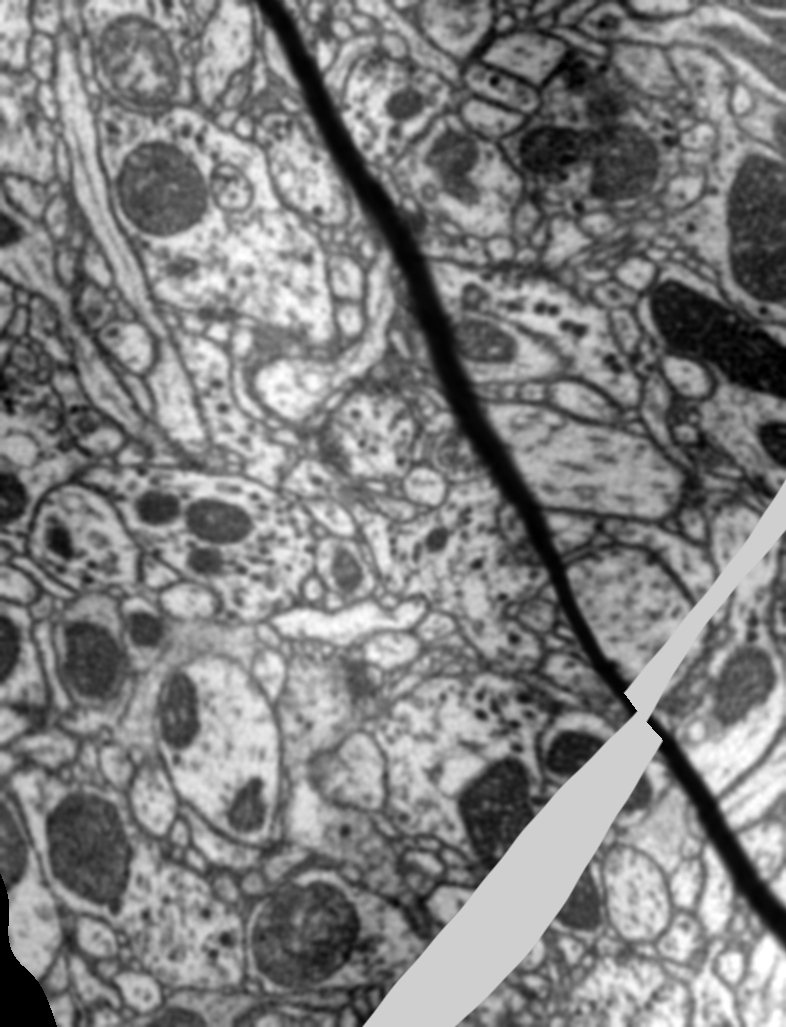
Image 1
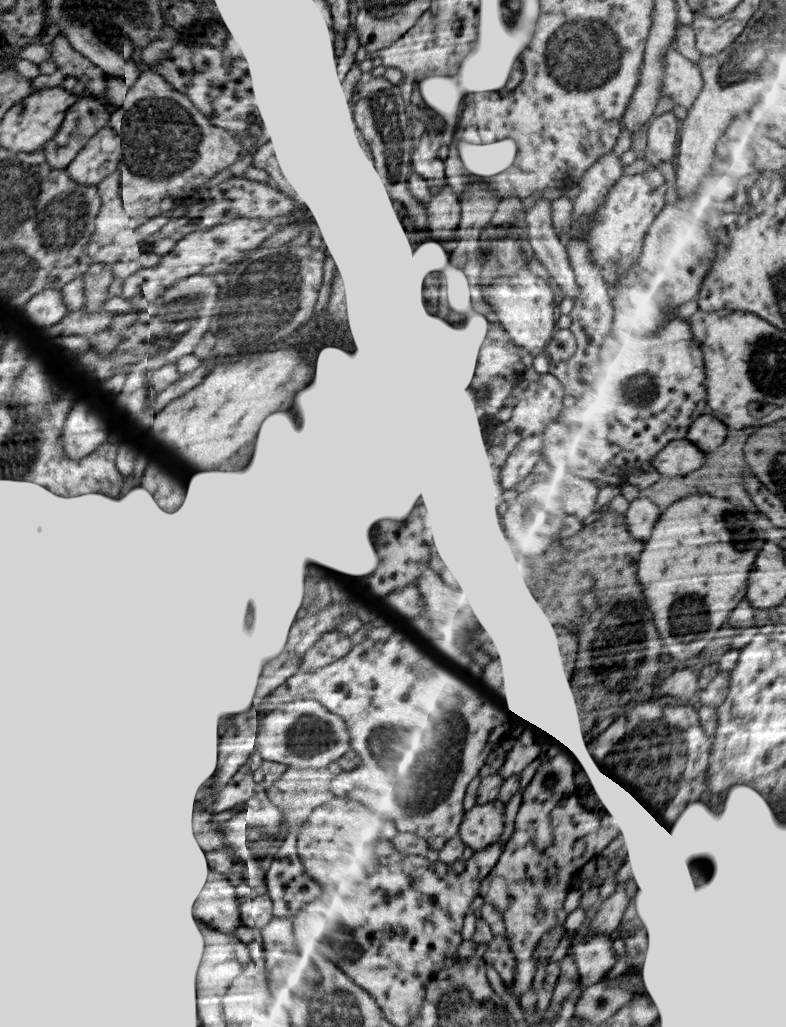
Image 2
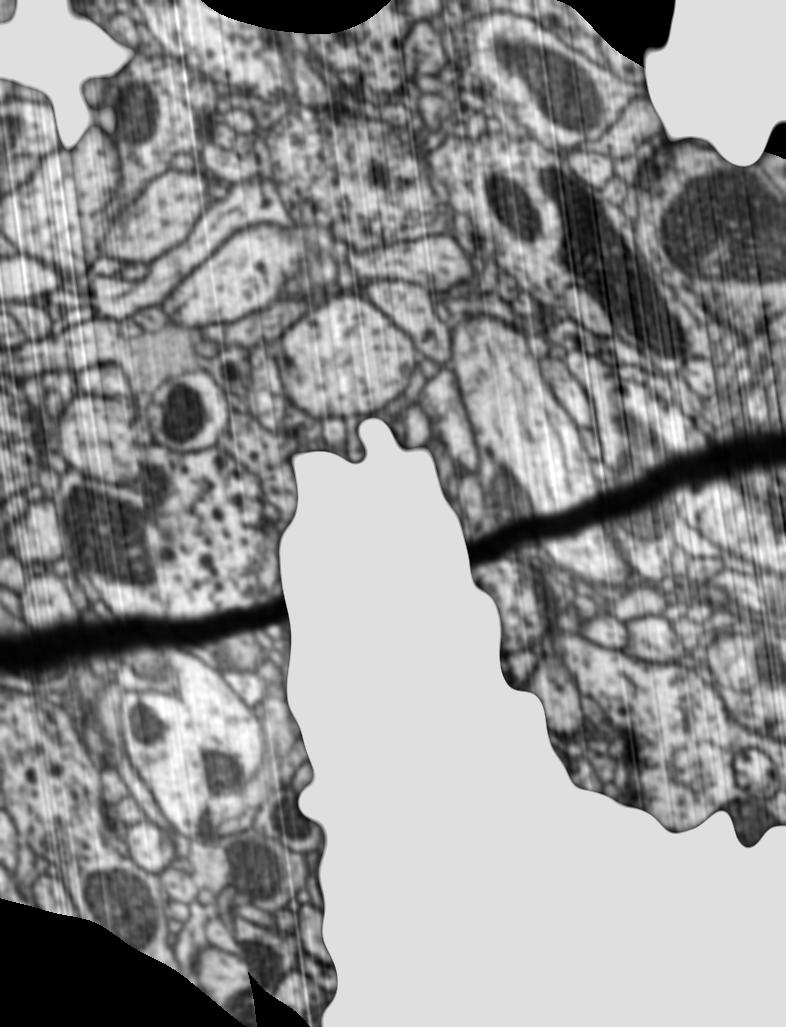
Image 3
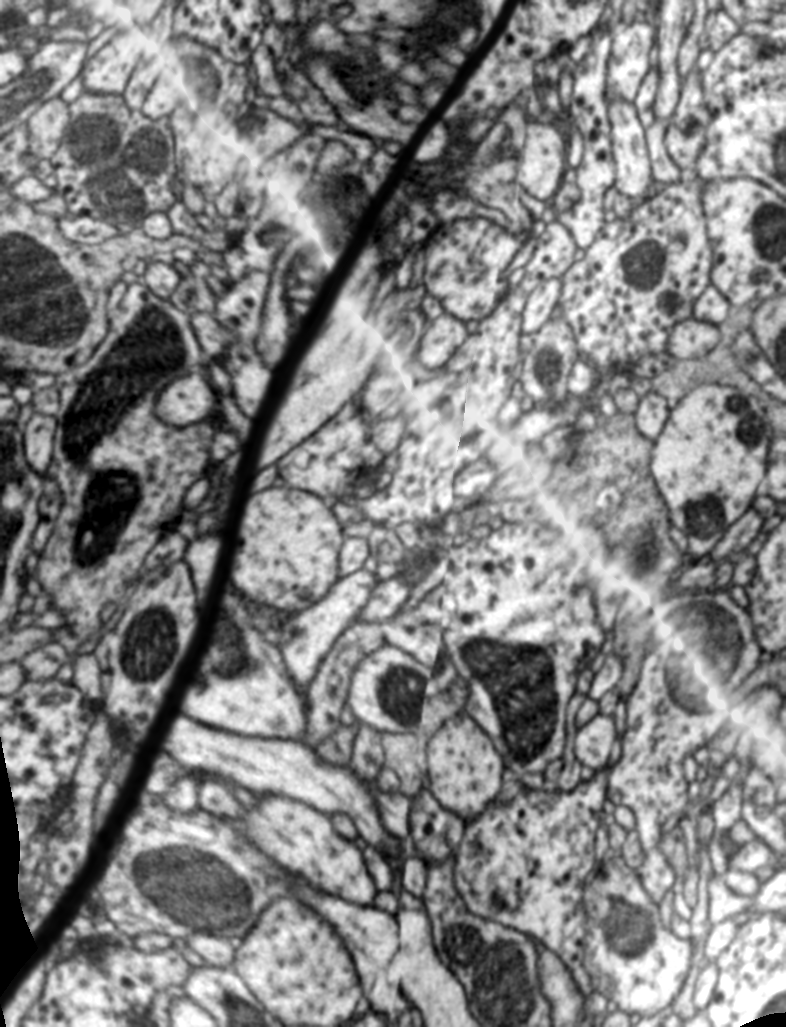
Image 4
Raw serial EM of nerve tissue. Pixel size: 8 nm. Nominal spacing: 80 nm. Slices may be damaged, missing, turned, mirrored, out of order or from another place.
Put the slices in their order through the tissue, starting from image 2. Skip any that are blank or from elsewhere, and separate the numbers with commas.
2, 4, 1, 3

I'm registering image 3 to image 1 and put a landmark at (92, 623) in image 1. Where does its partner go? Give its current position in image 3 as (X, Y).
(285, 867)

